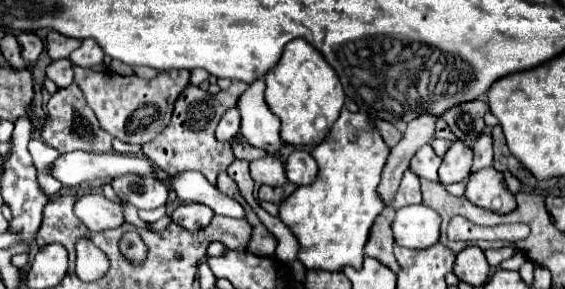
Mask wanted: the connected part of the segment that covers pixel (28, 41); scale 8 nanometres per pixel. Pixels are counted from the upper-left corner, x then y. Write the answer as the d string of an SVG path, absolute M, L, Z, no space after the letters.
M19 33L19 35L17 35L17 41L19 41L19 45L21 45L21 55L23 55L23 59L25 59L27 63L35 65L37 59L39 59L39 55L41 55L41 51L43 51L41 39L39 39L35 33Z

